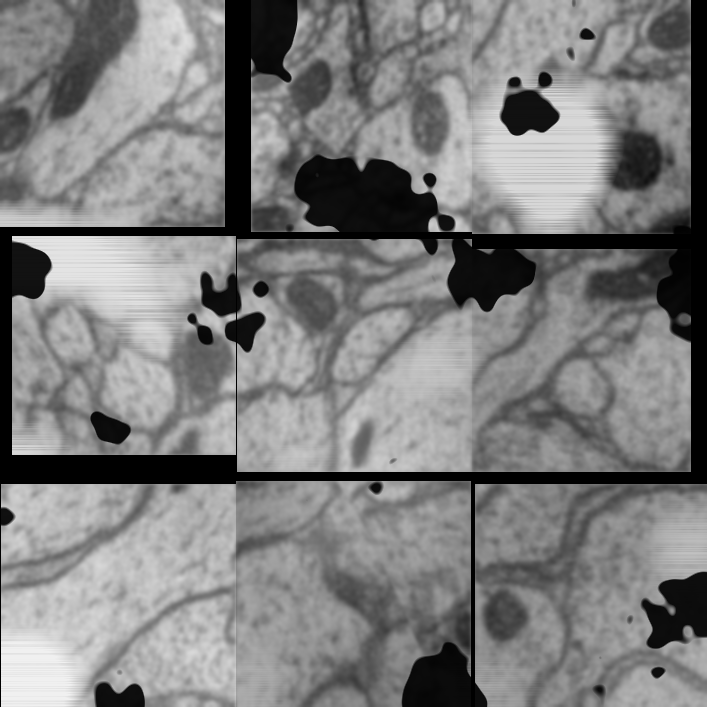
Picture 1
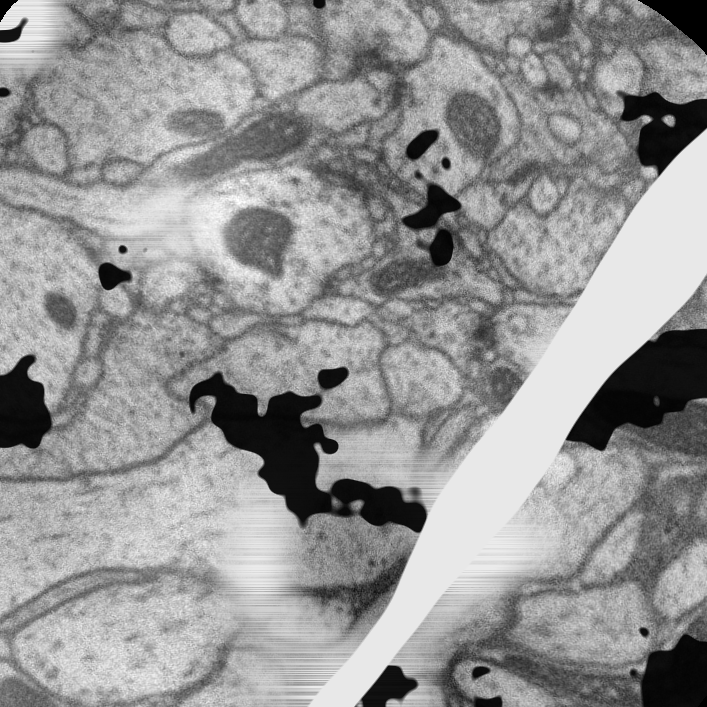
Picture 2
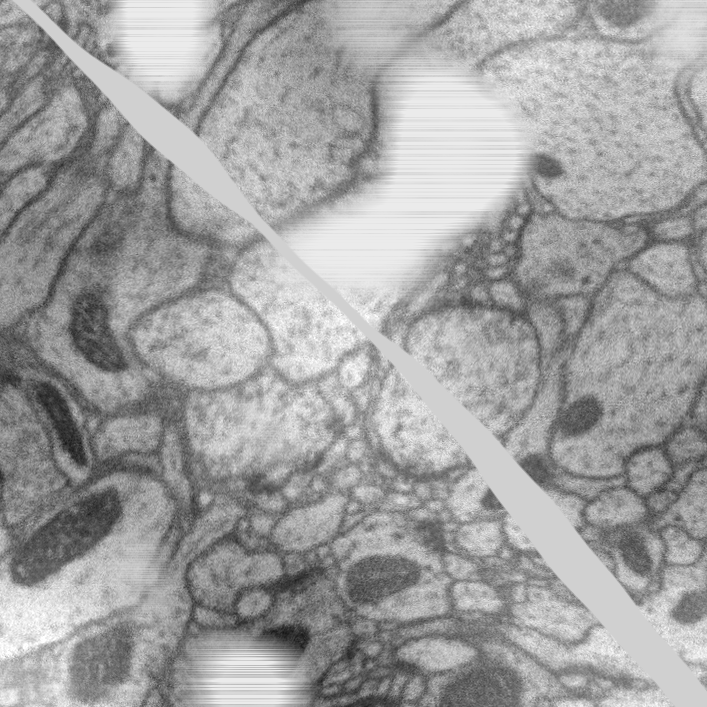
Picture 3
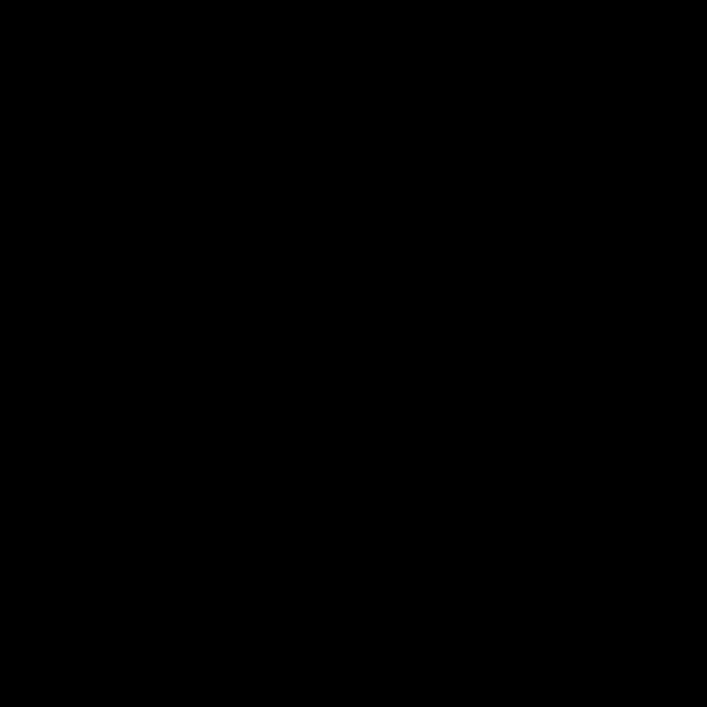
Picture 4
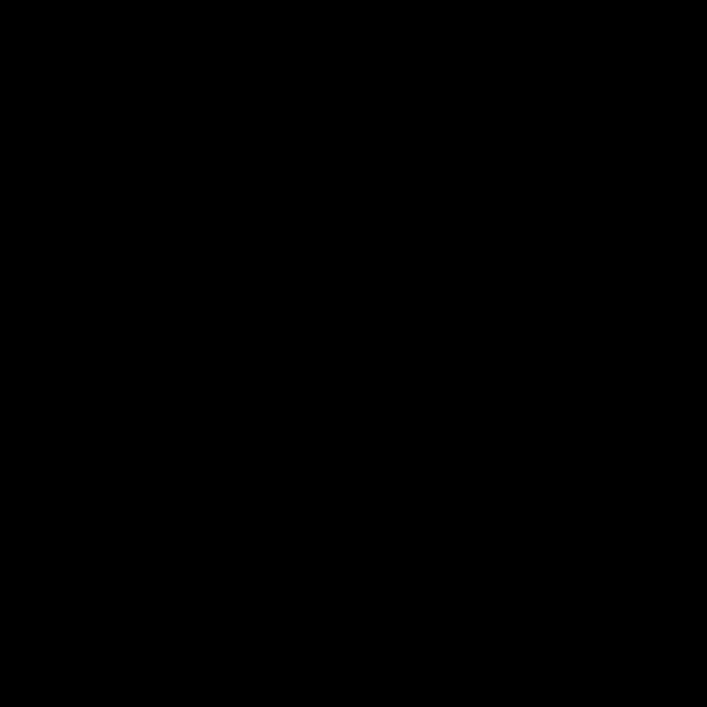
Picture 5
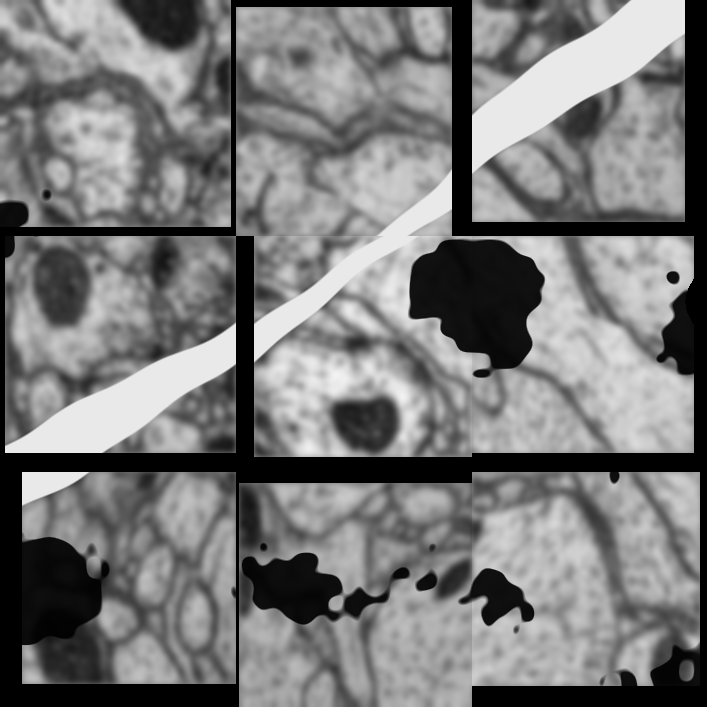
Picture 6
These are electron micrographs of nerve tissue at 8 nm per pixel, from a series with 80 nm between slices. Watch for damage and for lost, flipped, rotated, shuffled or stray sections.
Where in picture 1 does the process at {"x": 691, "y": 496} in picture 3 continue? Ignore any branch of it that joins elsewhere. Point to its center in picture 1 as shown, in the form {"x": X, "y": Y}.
{"x": 141, "y": 393}

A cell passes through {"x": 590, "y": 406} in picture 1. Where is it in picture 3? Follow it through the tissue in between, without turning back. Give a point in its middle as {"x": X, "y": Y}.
{"x": 665, "y": 264}

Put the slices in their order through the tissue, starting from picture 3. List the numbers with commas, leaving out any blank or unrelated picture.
3, 6, 2, 1

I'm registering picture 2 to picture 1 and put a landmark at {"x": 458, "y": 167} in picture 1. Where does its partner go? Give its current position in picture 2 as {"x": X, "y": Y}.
{"x": 456, "y": 65}

